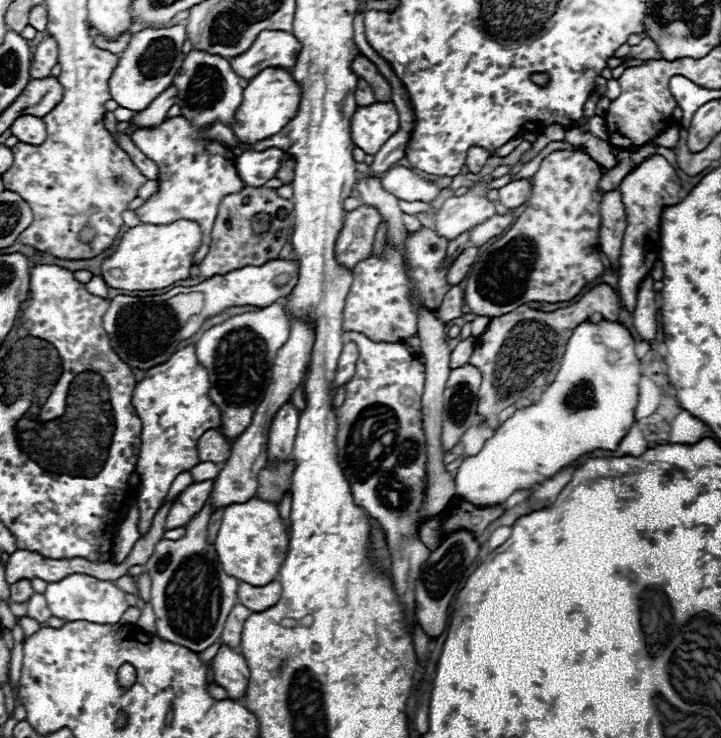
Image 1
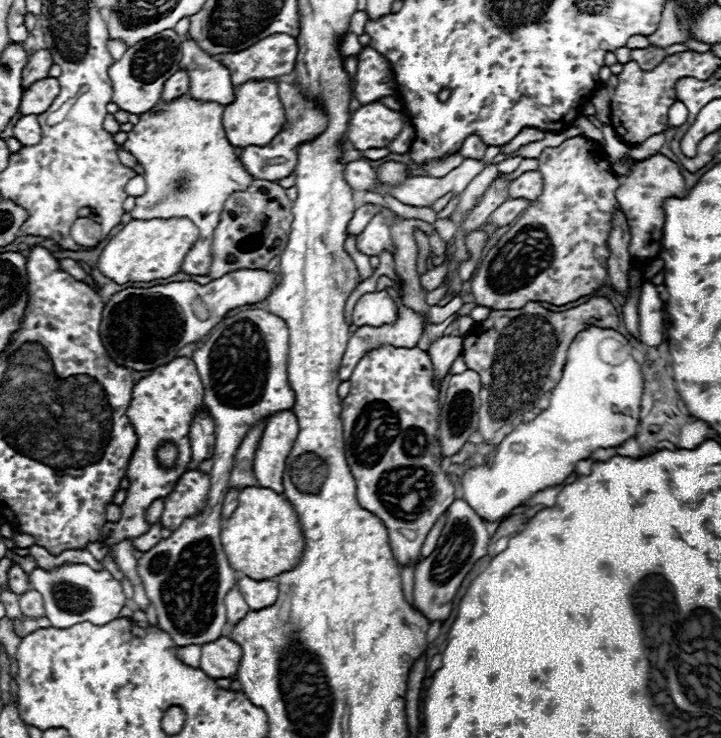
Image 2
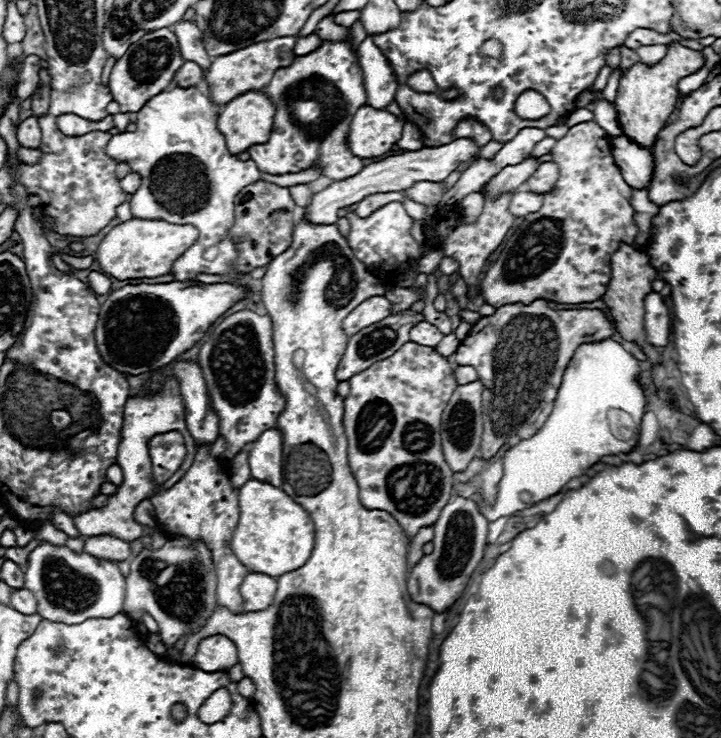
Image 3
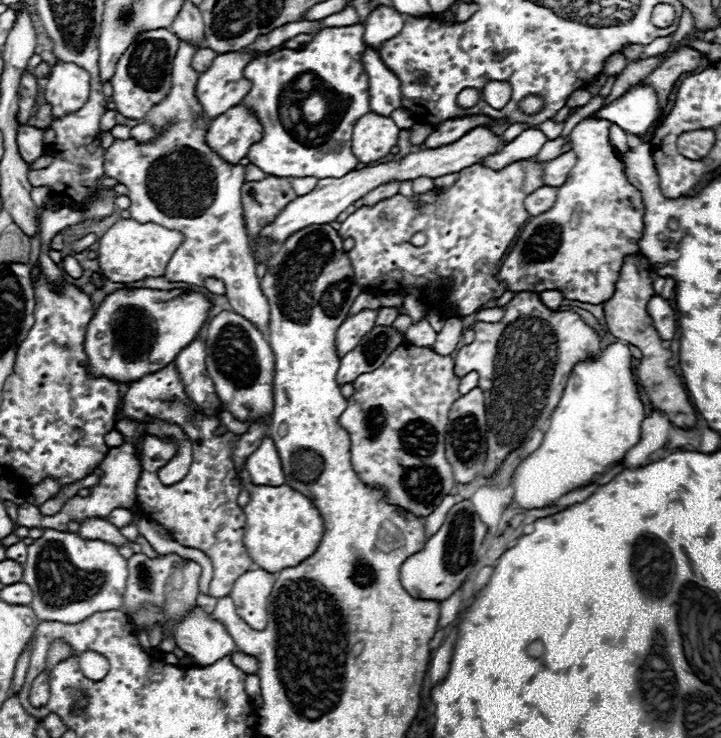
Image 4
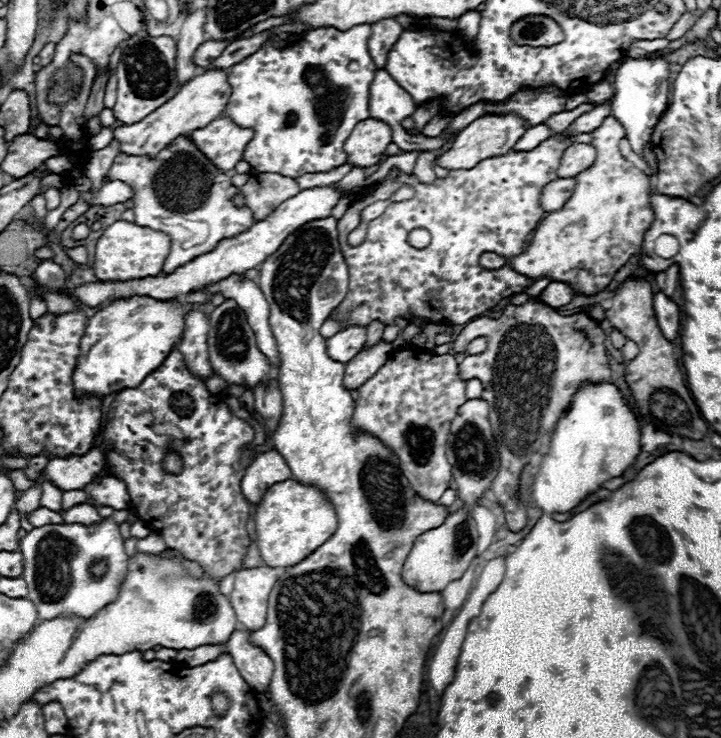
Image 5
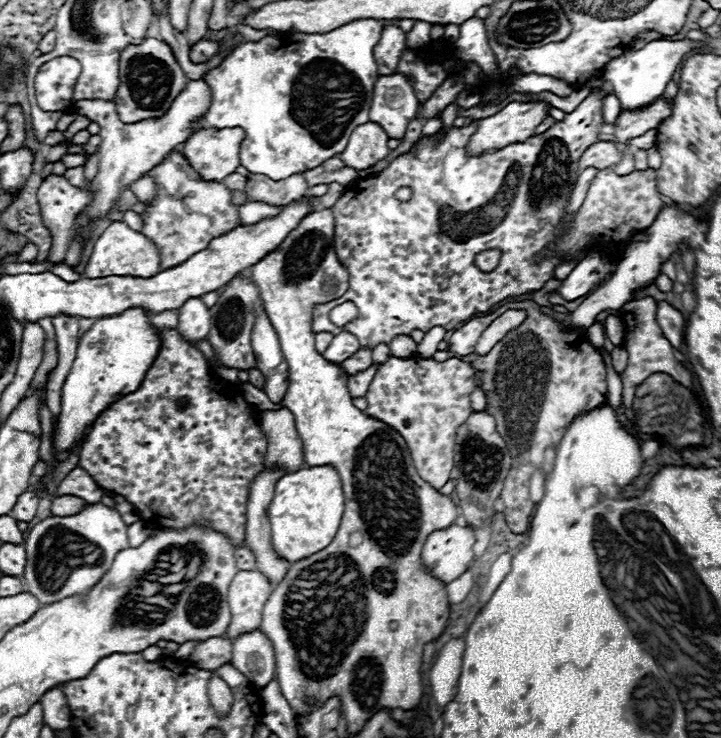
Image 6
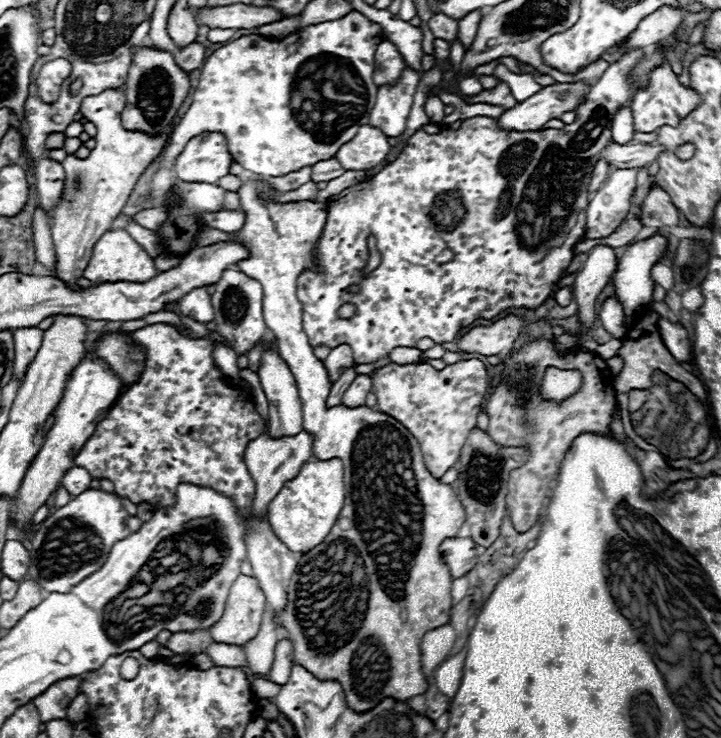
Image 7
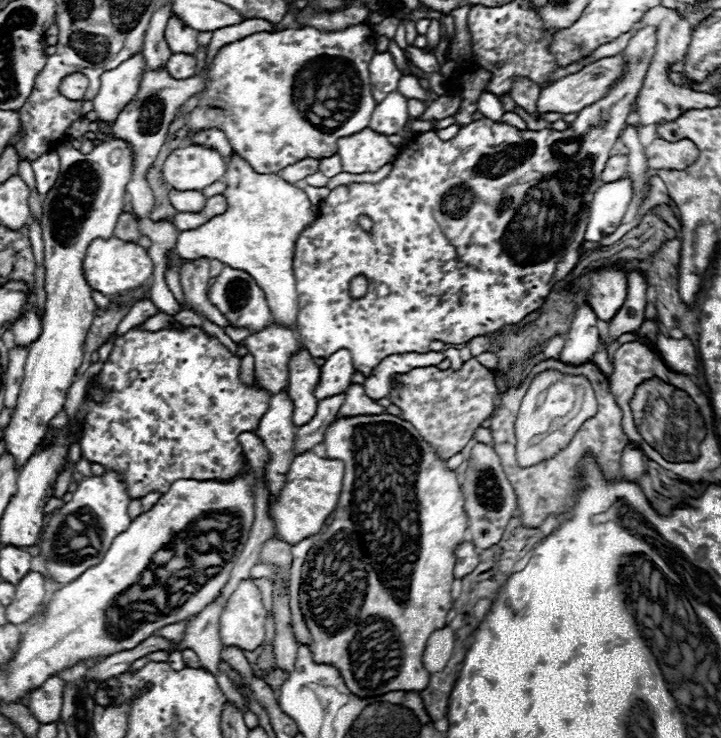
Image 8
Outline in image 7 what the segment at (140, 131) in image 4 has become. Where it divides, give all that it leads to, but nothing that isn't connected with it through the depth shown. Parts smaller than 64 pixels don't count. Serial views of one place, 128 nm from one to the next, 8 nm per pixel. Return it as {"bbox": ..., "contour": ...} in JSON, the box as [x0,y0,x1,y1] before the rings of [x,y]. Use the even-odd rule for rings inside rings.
{"bbox":[50,87,166,288],"contour":[[[125,87],[108,88],[96,96],[82,100],[80,112],[86,120],[96,124],[96,148],[88,158],[76,158],[74,154],[62,160],[66,180],[62,188],[60,202],[50,210],[52,242],[56,252],[56,270],[52,276],[62,280],[68,288],[78,288],[78,278],[82,276],[92,248],[104,232],[112,230],[112,222],[122,212],[136,180],[146,170],[146,166],[160,154],[166,136],[150,138],[142,132],[128,132],[120,124],[122,109],[126,106]]]}

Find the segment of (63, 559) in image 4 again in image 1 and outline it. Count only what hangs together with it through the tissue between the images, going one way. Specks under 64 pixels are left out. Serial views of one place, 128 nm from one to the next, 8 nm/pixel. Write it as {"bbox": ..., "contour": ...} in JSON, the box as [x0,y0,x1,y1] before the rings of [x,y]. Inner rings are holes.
{"bbox":[44,574,128,624],"contour":[[[70,574],[58,582],[48,582],[44,598],[48,600],[48,608],[52,616],[64,618],[68,622],[86,620],[86,622],[96,622],[96,624],[116,624],[120,616],[128,610],[124,592],[116,588],[114,582],[98,580],[88,574]]]}

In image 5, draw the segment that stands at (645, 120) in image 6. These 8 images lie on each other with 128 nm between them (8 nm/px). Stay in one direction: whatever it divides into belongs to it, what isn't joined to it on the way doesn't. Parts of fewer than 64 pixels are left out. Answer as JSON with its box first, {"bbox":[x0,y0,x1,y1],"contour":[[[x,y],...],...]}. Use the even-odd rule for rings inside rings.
{"bbox":[510,116,654,294],"contour":[[[608,116],[604,120],[604,124],[600,128],[596,128],[592,134],[594,134],[592,146],[596,146],[596,150],[598,150],[596,164],[576,176],[578,186],[576,186],[570,202],[562,210],[550,212],[540,222],[540,228],[536,228],[530,248],[524,254],[510,260],[512,268],[516,268],[516,272],[520,272],[524,276],[532,276],[532,278],[550,276],[552,280],[564,280],[564,282],[572,284],[572,288],[576,288],[576,294],[578,292],[596,294],[596,292],[604,290],[610,284],[610,280],[614,278],[614,274],[628,262],[628,258],[640,252],[642,236],[654,222],[654,210],[650,206],[650,194],[652,194],[650,176],[644,170],[636,168],[632,162],[624,160],[619,153],[620,140],[626,138],[624,126],[614,116]]]}

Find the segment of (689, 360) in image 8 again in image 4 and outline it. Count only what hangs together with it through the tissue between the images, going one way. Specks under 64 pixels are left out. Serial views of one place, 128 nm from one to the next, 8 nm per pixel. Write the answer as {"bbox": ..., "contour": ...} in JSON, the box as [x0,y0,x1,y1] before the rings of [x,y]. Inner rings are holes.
{"bbox":[648,296,676,340],"contour":[[[652,296],[648,302],[648,314],[652,316],[652,324],[662,340],[672,340],[676,332],[676,312],[662,296]]]}

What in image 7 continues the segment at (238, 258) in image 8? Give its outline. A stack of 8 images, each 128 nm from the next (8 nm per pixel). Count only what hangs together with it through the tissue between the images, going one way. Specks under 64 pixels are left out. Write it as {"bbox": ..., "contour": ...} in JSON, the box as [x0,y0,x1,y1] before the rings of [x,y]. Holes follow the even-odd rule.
{"bbox":[192,180,466,712],"contour":[[[246,180],[236,190],[240,196],[240,208],[246,222],[236,232],[222,232],[216,228],[202,228],[192,242],[192,250],[216,244],[216,242],[240,242],[248,248],[250,256],[236,266],[246,276],[258,280],[264,290],[264,320],[274,334],[280,358],[288,364],[302,402],[304,430],[314,434],[314,458],[329,460],[340,458],[344,462],[344,486],[346,498],[342,514],[332,526],[322,544],[302,554],[296,572],[288,586],[288,604],[280,616],[280,624],[286,636],[294,640],[294,662],[302,664],[320,680],[338,680],[344,688],[346,702],[352,710],[364,712],[374,708],[386,696],[396,700],[408,700],[424,694],[428,680],[424,678],[420,664],[420,644],[426,632],[450,622],[452,608],[452,576],[442,562],[440,544],[446,538],[456,538],[466,520],[466,512],[450,484],[434,478],[424,466],[422,450],[412,432],[394,420],[392,416],[360,406],[346,408],[344,404],[326,408],[326,398],[332,388],[324,364],[314,356],[308,336],[302,330],[302,304],[296,296],[296,276],[312,266],[312,254],[316,240],[326,222],[324,202],[274,202],[268,198],[272,188],[264,180]]]}

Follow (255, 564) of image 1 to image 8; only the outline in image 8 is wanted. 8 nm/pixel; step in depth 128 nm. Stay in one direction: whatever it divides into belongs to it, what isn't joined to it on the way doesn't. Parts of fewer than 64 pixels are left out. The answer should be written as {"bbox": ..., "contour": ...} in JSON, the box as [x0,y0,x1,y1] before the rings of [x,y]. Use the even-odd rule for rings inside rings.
{"bbox":[272,450,344,546],"contour":[[[312,450],[298,454],[294,458],[294,462],[290,464],[290,470],[286,472],[286,484],[284,484],[280,498],[272,510],[276,534],[292,546],[296,542],[300,542],[302,538],[316,534],[322,528],[326,516],[338,504],[338,498],[342,492],[342,478],[344,478],[344,462],[342,460],[320,458]]]}

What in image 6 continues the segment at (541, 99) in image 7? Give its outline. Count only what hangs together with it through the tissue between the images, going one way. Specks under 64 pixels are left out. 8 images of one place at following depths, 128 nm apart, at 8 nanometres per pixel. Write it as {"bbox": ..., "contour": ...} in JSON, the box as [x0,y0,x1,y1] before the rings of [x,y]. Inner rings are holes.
{"bbox":[470,102,548,154],"contour":[[[510,102],[494,116],[482,118],[478,132],[470,140],[470,154],[480,154],[490,148],[504,148],[532,136],[536,126],[548,116],[546,102]]]}

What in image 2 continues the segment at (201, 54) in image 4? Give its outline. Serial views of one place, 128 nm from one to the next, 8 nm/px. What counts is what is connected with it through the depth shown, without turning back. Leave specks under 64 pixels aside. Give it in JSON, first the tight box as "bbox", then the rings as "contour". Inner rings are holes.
{"bbox":[162,70,190,102],"contour":[[[178,70],[168,78],[168,84],[164,84],[164,92],[162,92],[162,100],[168,102],[172,98],[178,98],[182,94],[186,94],[190,88],[190,78],[186,70]]]}

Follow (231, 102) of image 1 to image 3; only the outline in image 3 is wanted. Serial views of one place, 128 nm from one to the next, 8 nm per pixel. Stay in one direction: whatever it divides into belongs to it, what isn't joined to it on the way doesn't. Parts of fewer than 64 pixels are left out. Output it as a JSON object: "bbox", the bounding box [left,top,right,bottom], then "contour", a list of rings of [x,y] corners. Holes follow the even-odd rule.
{"bbox":[174,20,212,70],"contour":[[[182,20],[178,24],[174,24],[174,34],[178,38],[180,44],[180,54],[184,56],[184,60],[192,60],[196,64],[200,64],[204,70],[208,70],[208,66],[212,64],[204,42],[202,42],[202,32],[198,30],[194,20]]]}

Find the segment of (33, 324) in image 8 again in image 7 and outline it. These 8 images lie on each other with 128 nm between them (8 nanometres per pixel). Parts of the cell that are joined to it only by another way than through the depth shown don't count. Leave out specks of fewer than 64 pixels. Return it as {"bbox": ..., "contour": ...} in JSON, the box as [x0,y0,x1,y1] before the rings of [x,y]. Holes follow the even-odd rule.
{"bbox":[12,326,42,380],"contour":[[[36,326],[16,328],[12,330],[12,336],[14,336],[14,372],[22,380],[28,364],[32,362],[42,344],[42,330]]]}

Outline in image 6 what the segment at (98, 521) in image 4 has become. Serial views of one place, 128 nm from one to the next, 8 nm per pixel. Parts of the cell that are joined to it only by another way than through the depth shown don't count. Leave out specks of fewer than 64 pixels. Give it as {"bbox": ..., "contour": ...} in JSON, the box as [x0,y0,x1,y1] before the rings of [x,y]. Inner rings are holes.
{"bbox":[52,496,84,516],"contour":[[[58,496],[52,500],[52,514],[54,516],[70,516],[84,506],[84,500],[78,496]]]}

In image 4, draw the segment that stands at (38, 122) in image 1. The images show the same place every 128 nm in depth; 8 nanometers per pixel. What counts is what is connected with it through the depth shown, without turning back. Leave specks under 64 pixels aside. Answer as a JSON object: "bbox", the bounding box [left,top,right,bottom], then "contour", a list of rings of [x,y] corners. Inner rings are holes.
{"bbox":[16,126,44,166],"contour":[[[20,126],[16,134],[16,144],[20,148],[22,160],[30,166],[34,164],[42,154],[44,154],[44,140],[42,140],[42,130],[32,128],[32,126]]]}

